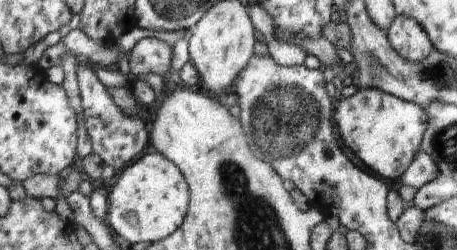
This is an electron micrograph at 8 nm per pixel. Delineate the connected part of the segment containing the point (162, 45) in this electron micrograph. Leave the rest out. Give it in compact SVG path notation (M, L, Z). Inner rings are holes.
M156 37L142 38L127 53L128 70L133 79L140 74L160 74L164 77L172 66L171 44Z

